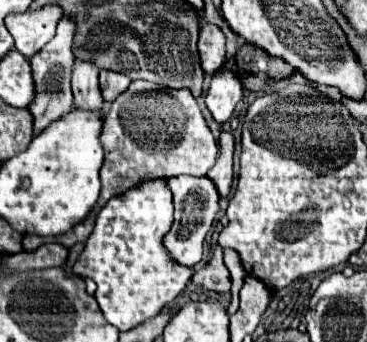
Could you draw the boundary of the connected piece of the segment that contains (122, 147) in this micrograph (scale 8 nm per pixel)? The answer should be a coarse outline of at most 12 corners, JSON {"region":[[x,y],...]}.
{"region":[[135,80],[109,108],[95,212],[24,251],[85,242],[115,194],[205,176],[217,142],[187,88]]}

